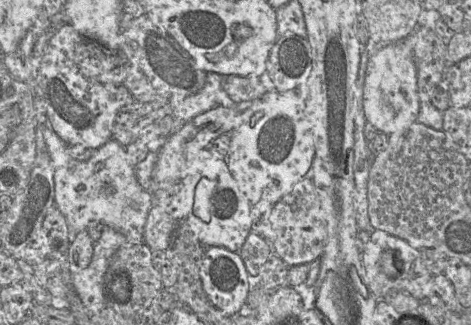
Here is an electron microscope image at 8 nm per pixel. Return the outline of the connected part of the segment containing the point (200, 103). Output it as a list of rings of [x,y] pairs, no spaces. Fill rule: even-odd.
[[[208,72],[205,84],[199,92],[184,99],[170,99],[169,105],[174,117],[172,133],[197,115],[219,106],[217,94],[223,90],[222,78],[220,74]]]

